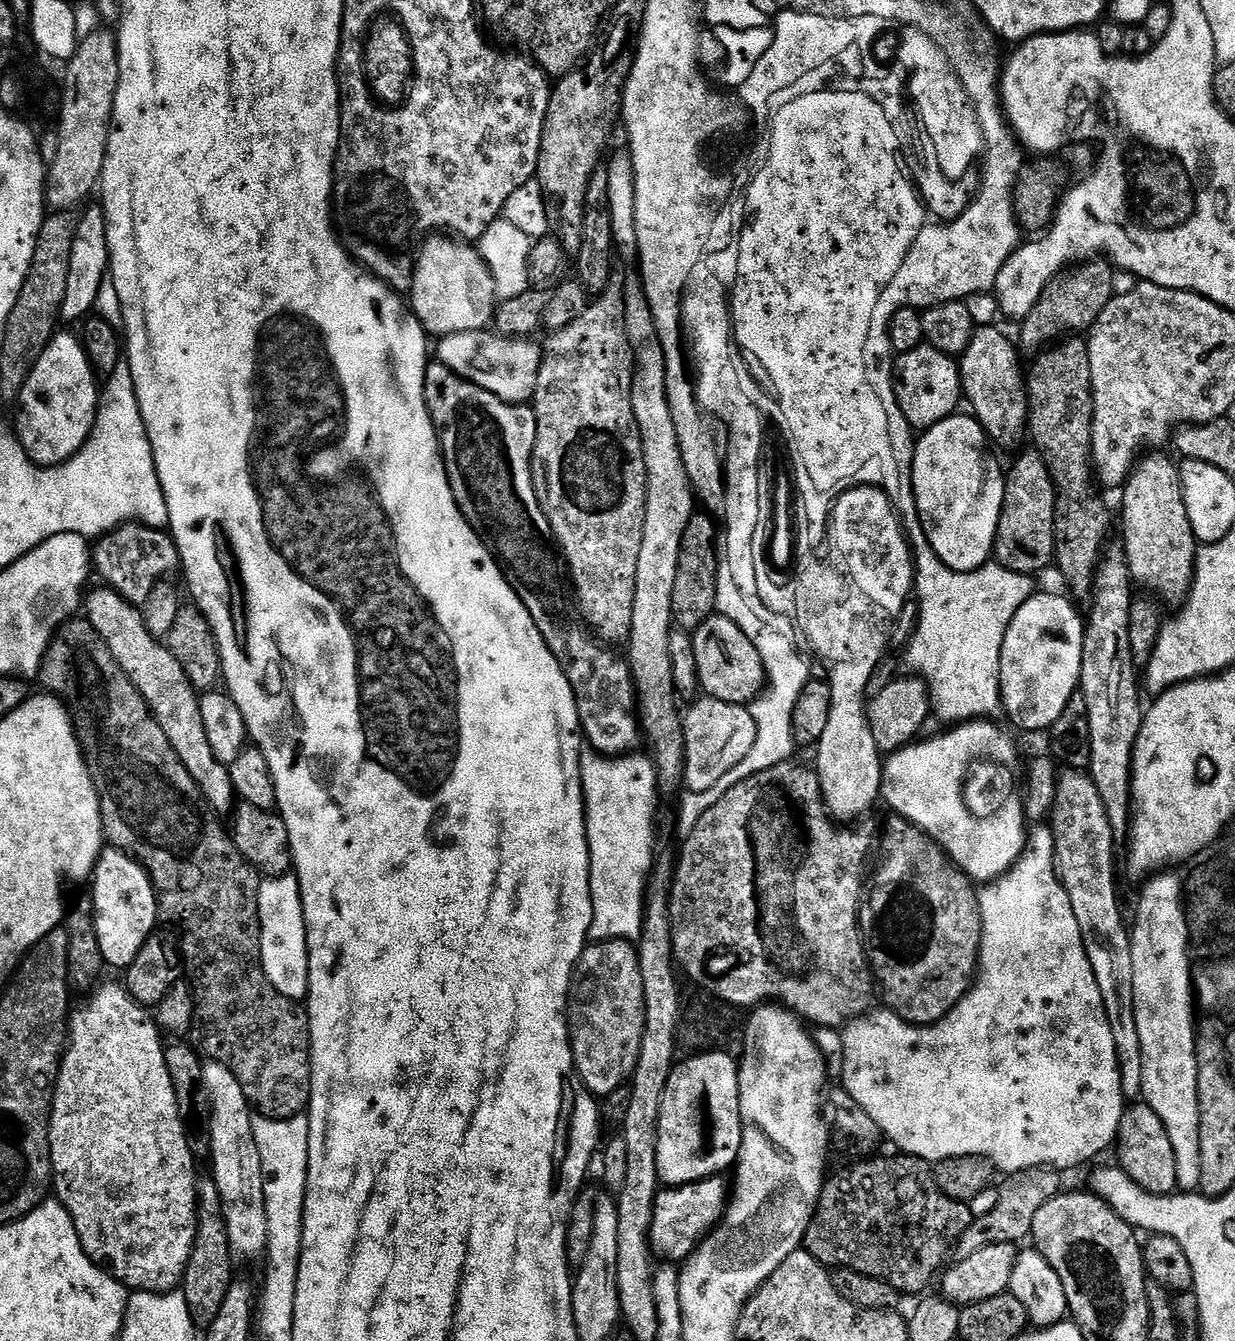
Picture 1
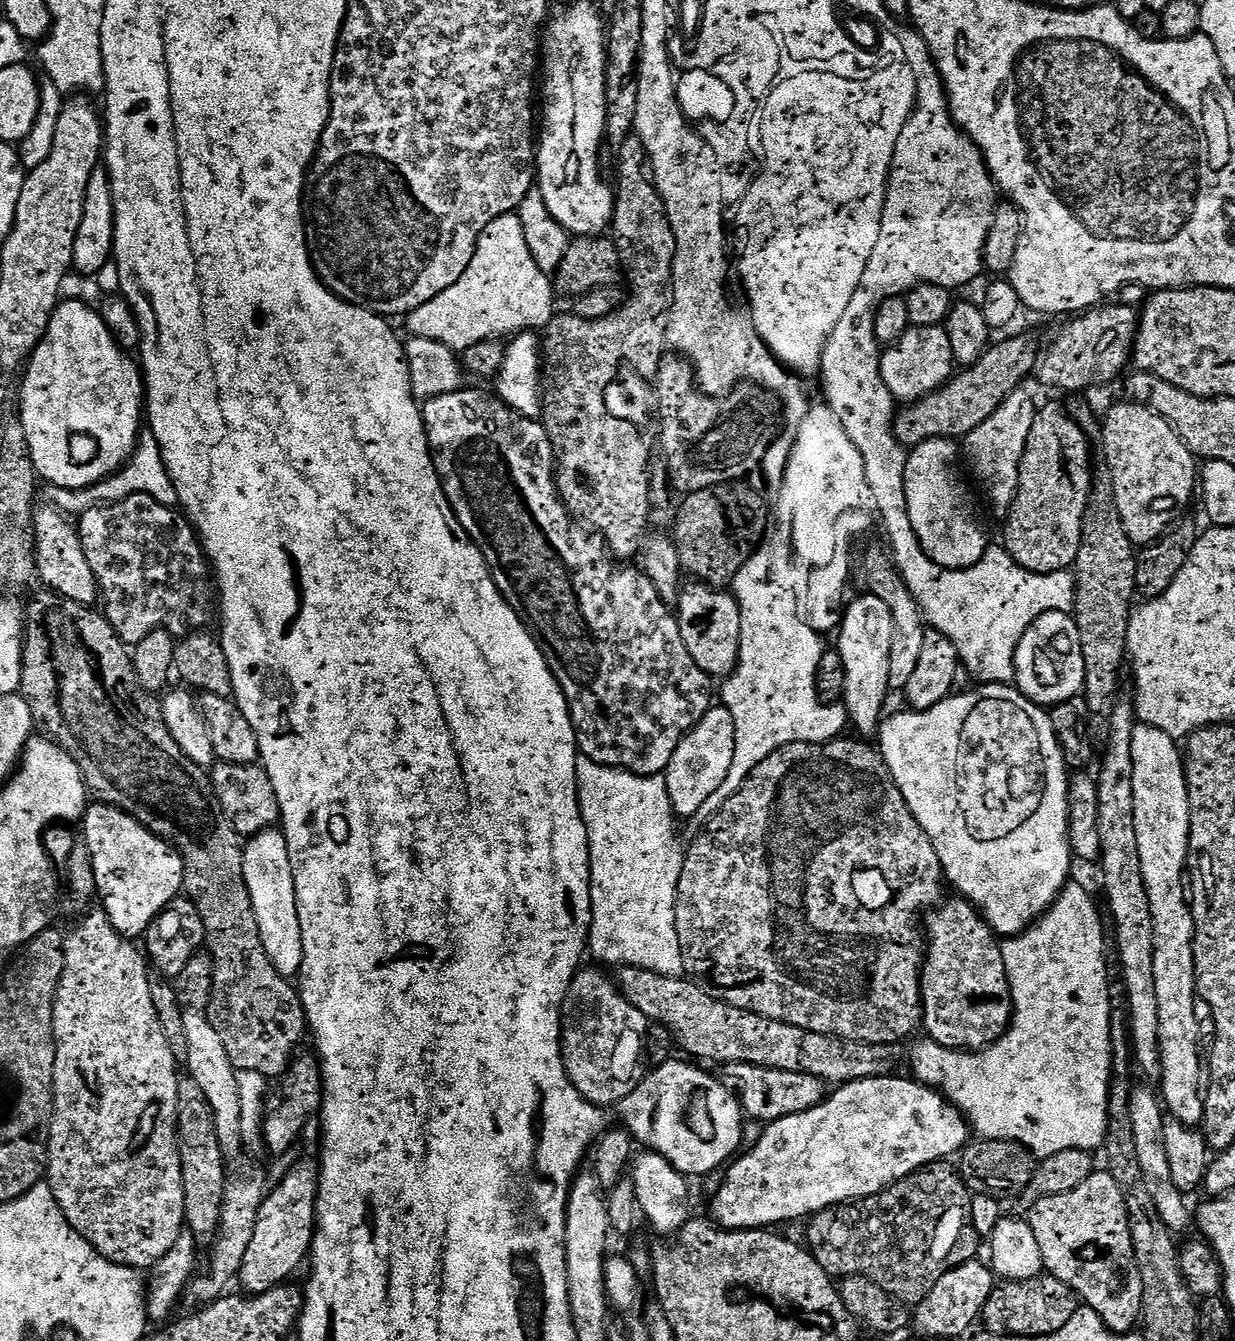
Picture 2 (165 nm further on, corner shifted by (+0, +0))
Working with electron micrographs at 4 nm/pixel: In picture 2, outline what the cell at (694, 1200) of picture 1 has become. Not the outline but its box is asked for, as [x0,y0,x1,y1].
[712,1074,970,1230]

